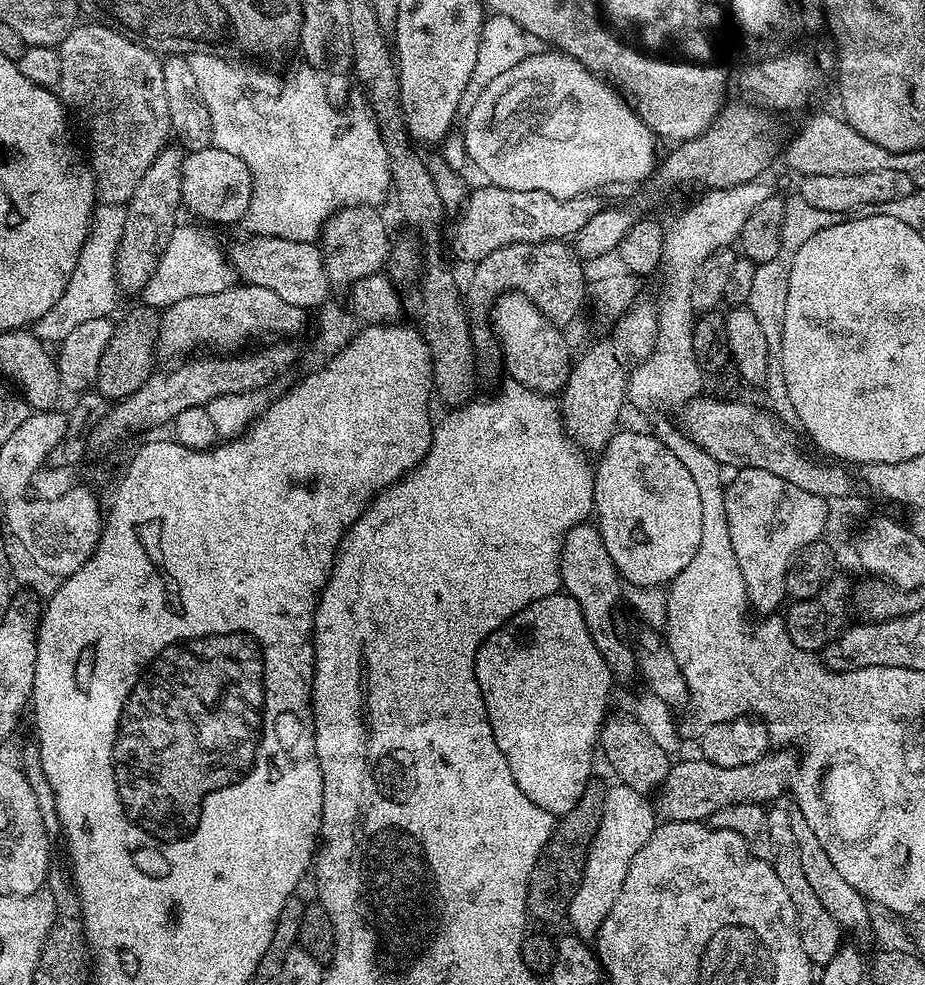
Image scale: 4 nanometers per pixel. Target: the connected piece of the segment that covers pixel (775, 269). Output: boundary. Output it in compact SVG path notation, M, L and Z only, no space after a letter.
M799 194L789 195L784 201L786 218L782 218L782 246L778 246L778 255L770 258L770 262L756 265L754 282L750 286L750 294L746 306L758 318L762 325L762 334L766 334L766 347L770 350L769 373L779 373L782 366L782 322L786 322L786 294L790 290L790 266L794 262L794 254L802 250L802 242L810 242L818 230L826 226L838 226L836 220L840 216L828 216L830 210L817 210L810 206L806 198Z

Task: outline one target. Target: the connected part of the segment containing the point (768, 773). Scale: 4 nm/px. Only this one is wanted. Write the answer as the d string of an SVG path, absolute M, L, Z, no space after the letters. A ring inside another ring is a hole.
M769 750L762 758L758 758L758 762L750 762L746 766L714 766L714 762L703 758L677 759L655 793L654 807L668 822L708 822L715 812L738 802L767 805L779 801L776 799L787 788L789 791L797 763L797 753L792 750Z

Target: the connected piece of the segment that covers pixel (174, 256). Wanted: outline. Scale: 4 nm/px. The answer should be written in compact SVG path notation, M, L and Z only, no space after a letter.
M181 223L170 234L170 242L166 242L166 250L154 270L145 288L146 296L152 300L171 302L186 298L194 292L221 292L233 287L234 269L220 248L208 236L203 236L190 225Z

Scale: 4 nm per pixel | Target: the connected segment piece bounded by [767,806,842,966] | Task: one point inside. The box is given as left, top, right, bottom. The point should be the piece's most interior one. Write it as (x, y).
(820, 936)

